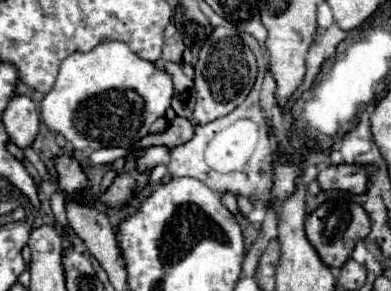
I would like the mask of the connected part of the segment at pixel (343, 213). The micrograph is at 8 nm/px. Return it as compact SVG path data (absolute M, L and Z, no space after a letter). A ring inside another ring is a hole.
M348 199L326 201L314 213L310 213L306 217L306 237L308 237L310 245L316 249L318 257L328 267L342 267L350 259L354 245L358 241L366 239L368 233L370 233L370 219L368 219L366 211ZM352 209L356 209L356 221L352 217Z

